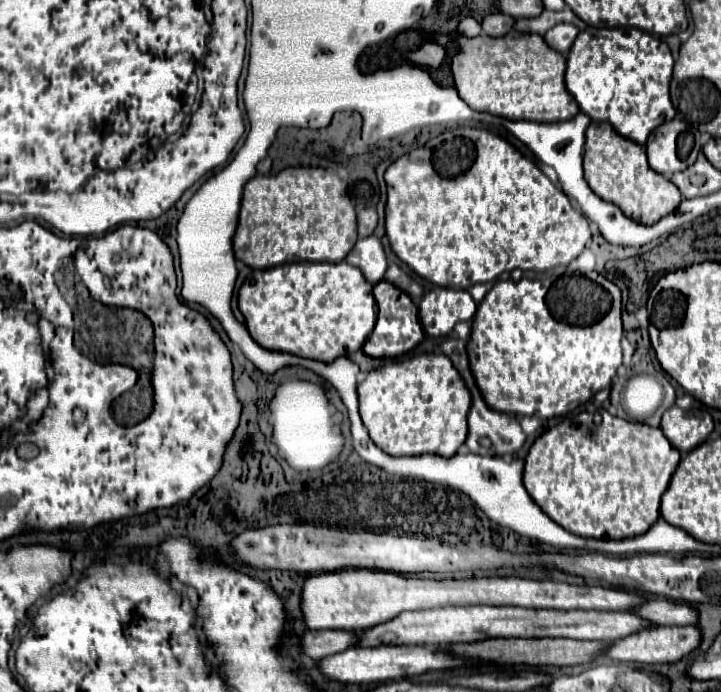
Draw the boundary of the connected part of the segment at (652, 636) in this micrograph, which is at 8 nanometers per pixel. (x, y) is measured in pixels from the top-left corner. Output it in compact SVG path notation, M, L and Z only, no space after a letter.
M655 627L643 629L645 633L635 633L635 637L625 637L623 641L613 641L607 655L625 663L647 663L647 665L663 665L675 663L683 657L691 655L701 645L701 629L699 627Z

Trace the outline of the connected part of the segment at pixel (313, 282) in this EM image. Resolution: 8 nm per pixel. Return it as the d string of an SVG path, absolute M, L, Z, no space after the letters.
M299 261L253 271L239 289L239 309L259 345L317 361L333 361L361 349L377 321L373 285L347 261Z

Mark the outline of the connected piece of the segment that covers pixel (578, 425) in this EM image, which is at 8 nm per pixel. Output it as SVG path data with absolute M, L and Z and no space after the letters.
M583 411L563 419L535 439L525 459L523 485L531 499L563 529L595 539L625 539L645 533L659 519L661 497L679 463L679 451L663 437L661 429L631 423L607 411Z

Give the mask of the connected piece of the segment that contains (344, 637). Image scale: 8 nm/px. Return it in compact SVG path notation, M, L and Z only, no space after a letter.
M305 631L301 635L299 645L307 657L319 661L327 655L349 649L355 643L357 643L357 635L347 631Z

